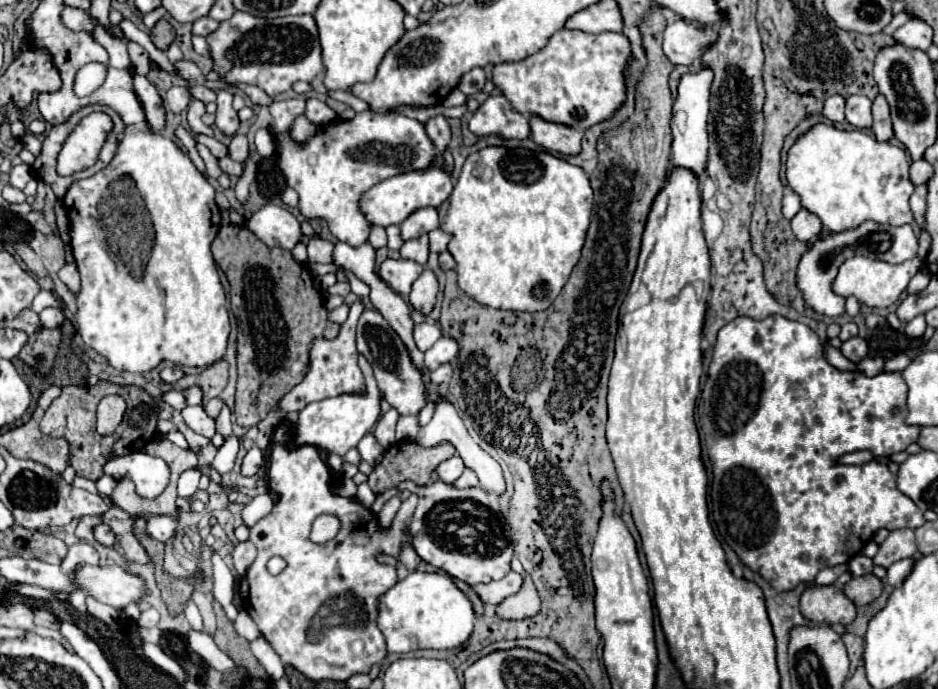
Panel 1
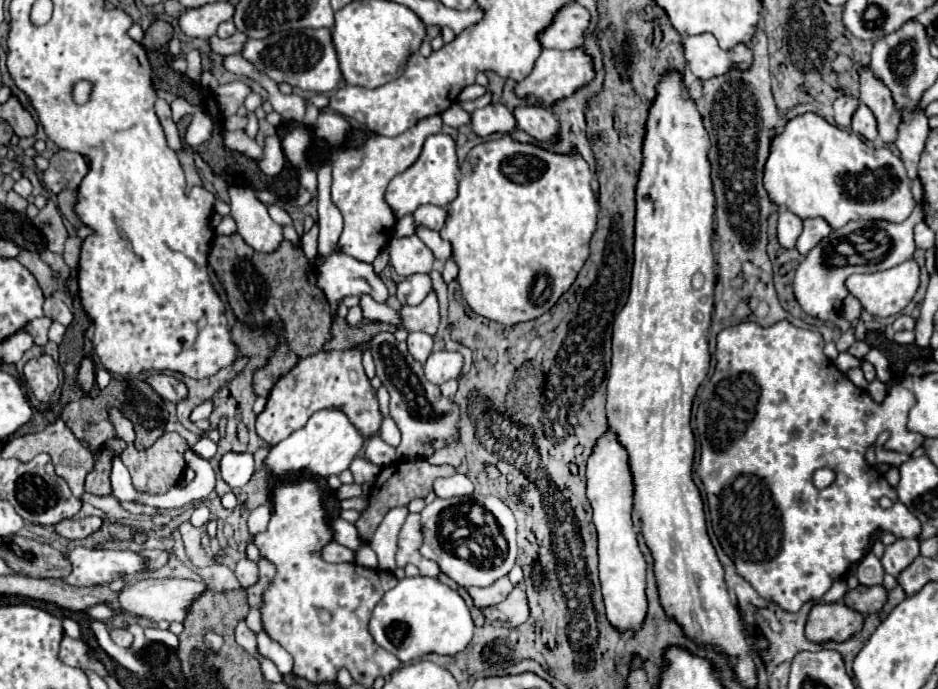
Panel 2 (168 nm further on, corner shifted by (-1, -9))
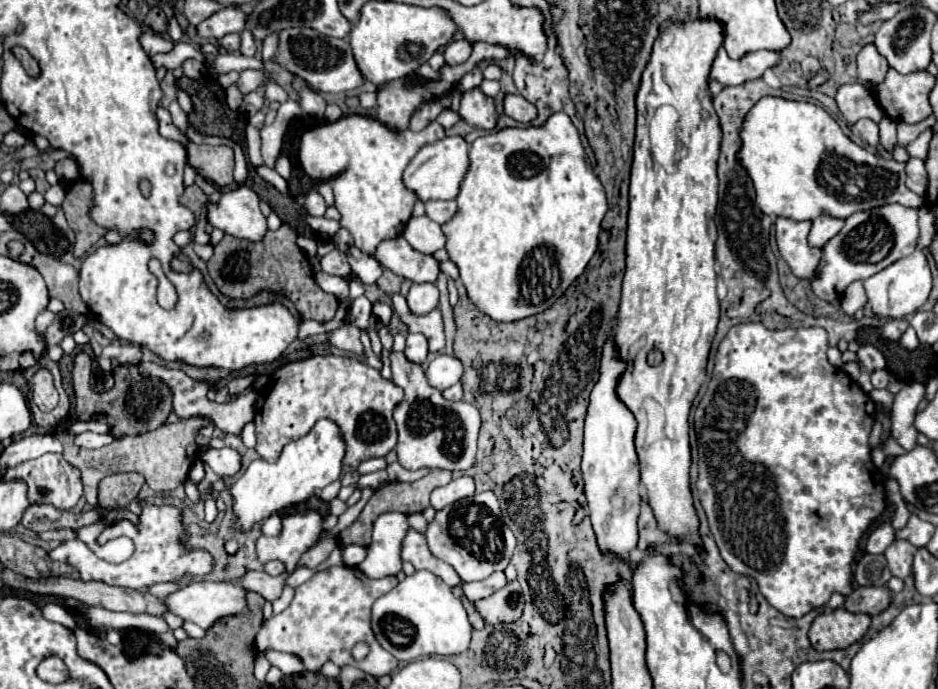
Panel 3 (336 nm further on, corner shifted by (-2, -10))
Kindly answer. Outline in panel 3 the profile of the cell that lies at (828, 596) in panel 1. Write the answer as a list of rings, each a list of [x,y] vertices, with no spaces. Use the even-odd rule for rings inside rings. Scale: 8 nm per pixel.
[[[837,608],[827,614],[819,614],[809,630],[811,646],[817,652],[843,650],[859,642],[871,624],[867,614],[851,614],[845,608]]]

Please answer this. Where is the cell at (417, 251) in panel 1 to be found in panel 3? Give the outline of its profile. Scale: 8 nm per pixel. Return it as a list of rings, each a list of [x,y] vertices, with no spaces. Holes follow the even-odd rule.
[[[401,236],[381,242],[375,250],[375,256],[385,268],[415,284],[435,282],[439,276],[437,260],[433,256],[413,250]]]

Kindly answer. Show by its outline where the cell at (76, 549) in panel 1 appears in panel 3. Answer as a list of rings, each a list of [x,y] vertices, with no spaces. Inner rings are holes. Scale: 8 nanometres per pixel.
[[[139,500],[139,506],[141,506],[139,524],[133,524],[129,520],[117,520],[97,536],[99,544],[105,544],[107,540],[113,540],[117,536],[129,536],[135,544],[135,552],[129,560],[125,560],[121,564],[109,564],[101,558],[97,558],[87,548],[87,544],[83,544],[79,540],[67,540],[67,542],[59,544],[57,548],[49,550],[47,552],[49,558],[73,566],[81,574],[81,580],[85,580],[85,582],[101,580],[105,584],[125,586],[125,588],[147,588],[147,586],[153,586],[159,582],[177,582],[187,574],[205,576],[213,570],[213,556],[207,550],[191,548],[187,544],[189,532],[183,522],[181,508],[175,508],[169,504],[157,506],[157,504],[149,504],[145,500]]]

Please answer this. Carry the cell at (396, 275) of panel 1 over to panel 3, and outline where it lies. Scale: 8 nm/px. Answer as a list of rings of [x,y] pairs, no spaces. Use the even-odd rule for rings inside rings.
[[[431,282],[413,284],[409,294],[407,294],[407,304],[409,304],[409,310],[413,310],[413,314],[417,314],[417,316],[429,314],[431,310],[435,310],[439,306],[437,286]]]

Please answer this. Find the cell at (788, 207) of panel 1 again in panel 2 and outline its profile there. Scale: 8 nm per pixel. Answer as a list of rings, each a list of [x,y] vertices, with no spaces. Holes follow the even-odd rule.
[[[780,209],[780,219],[778,219],[780,245],[782,247],[794,247],[800,231],[802,231],[802,219],[788,209]]]

